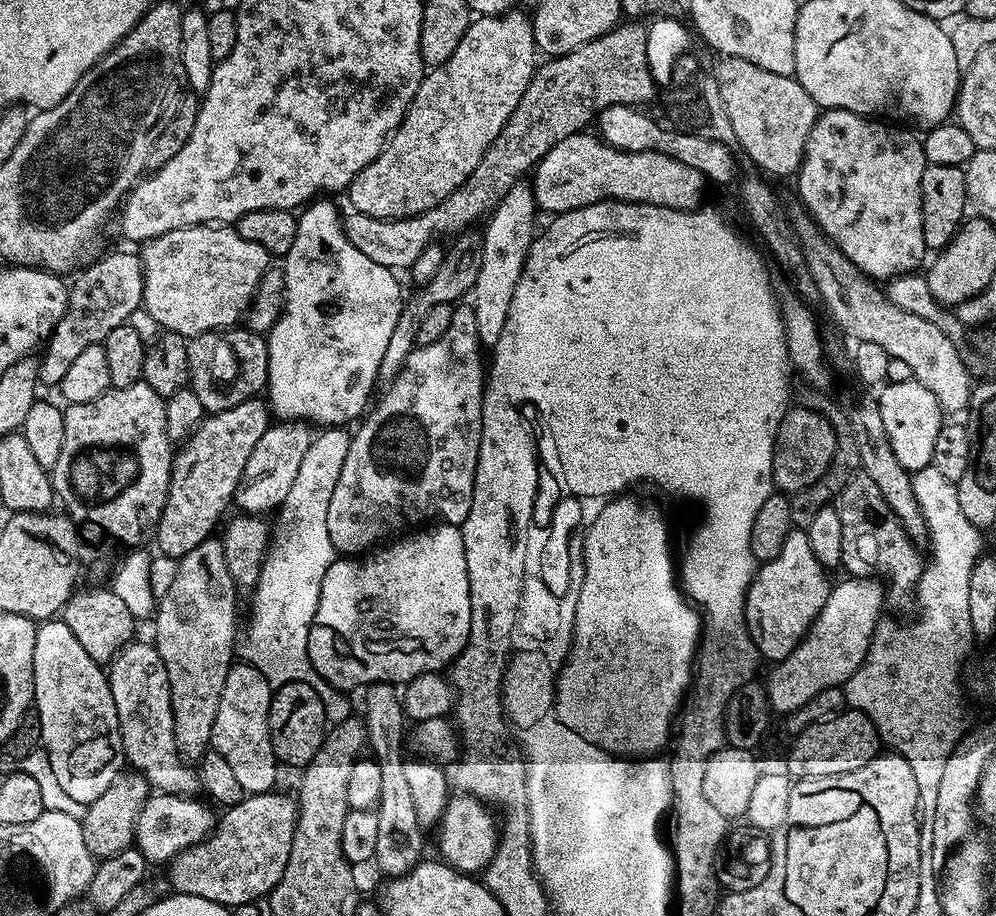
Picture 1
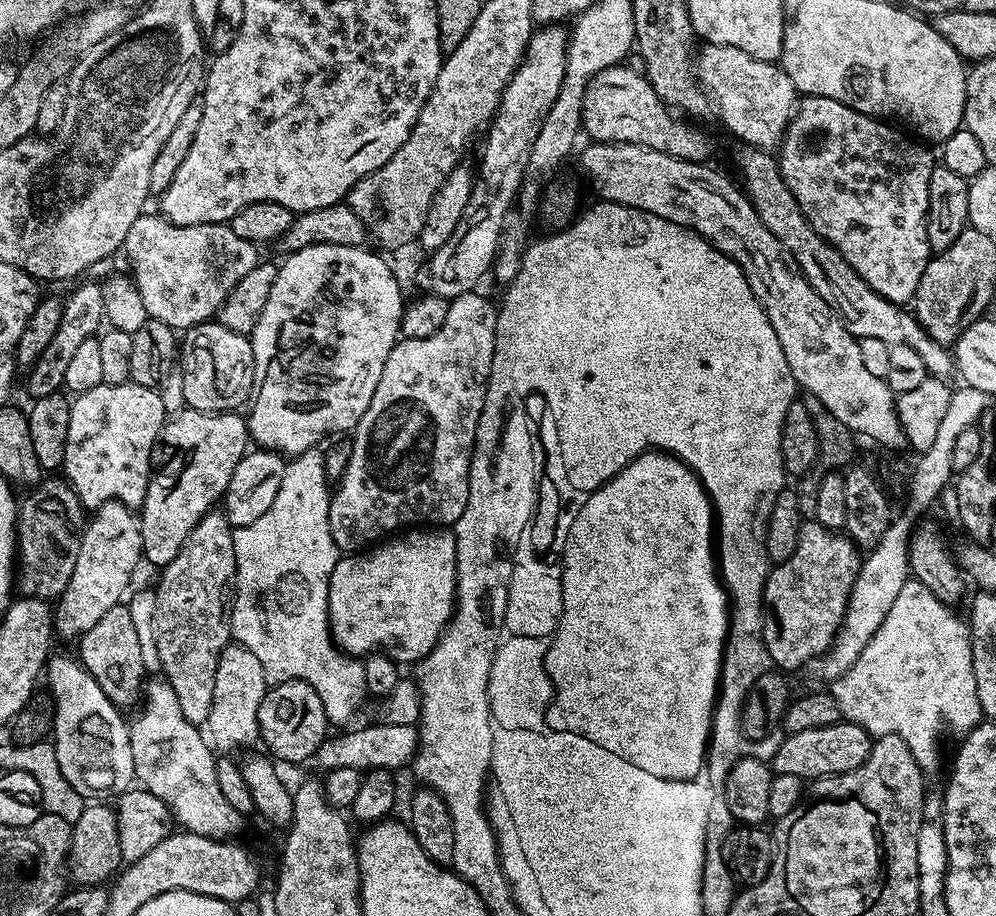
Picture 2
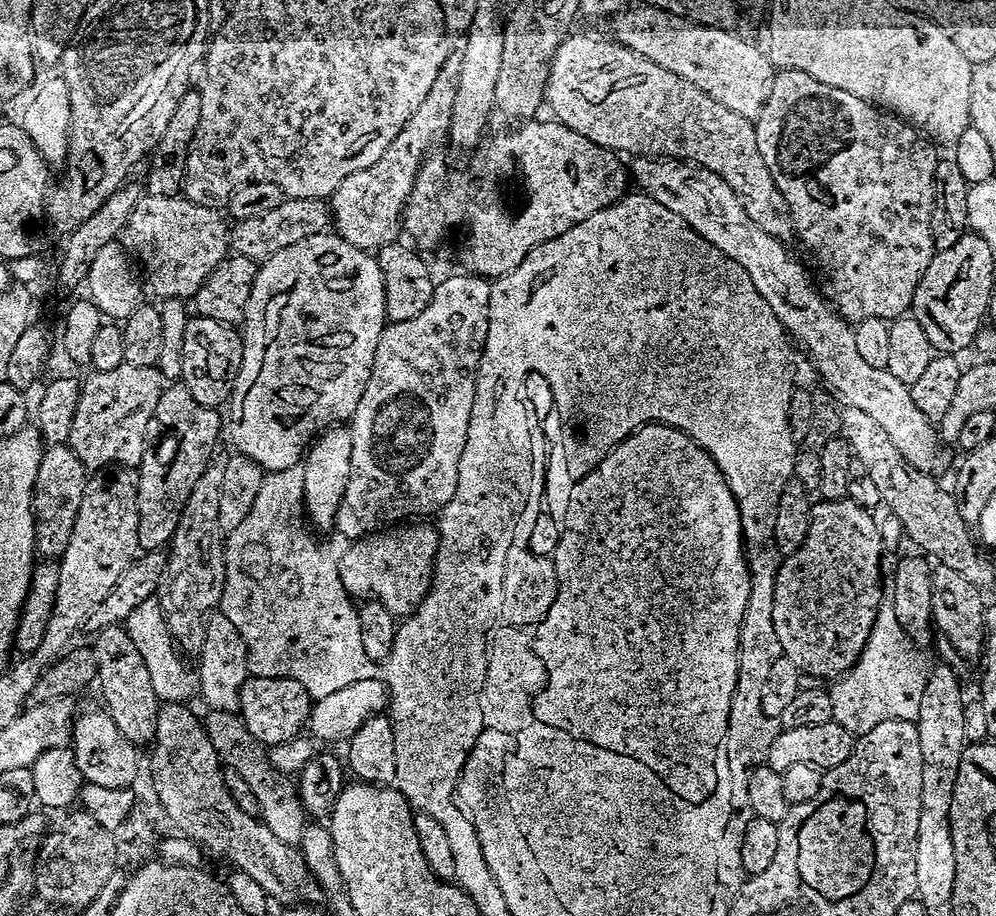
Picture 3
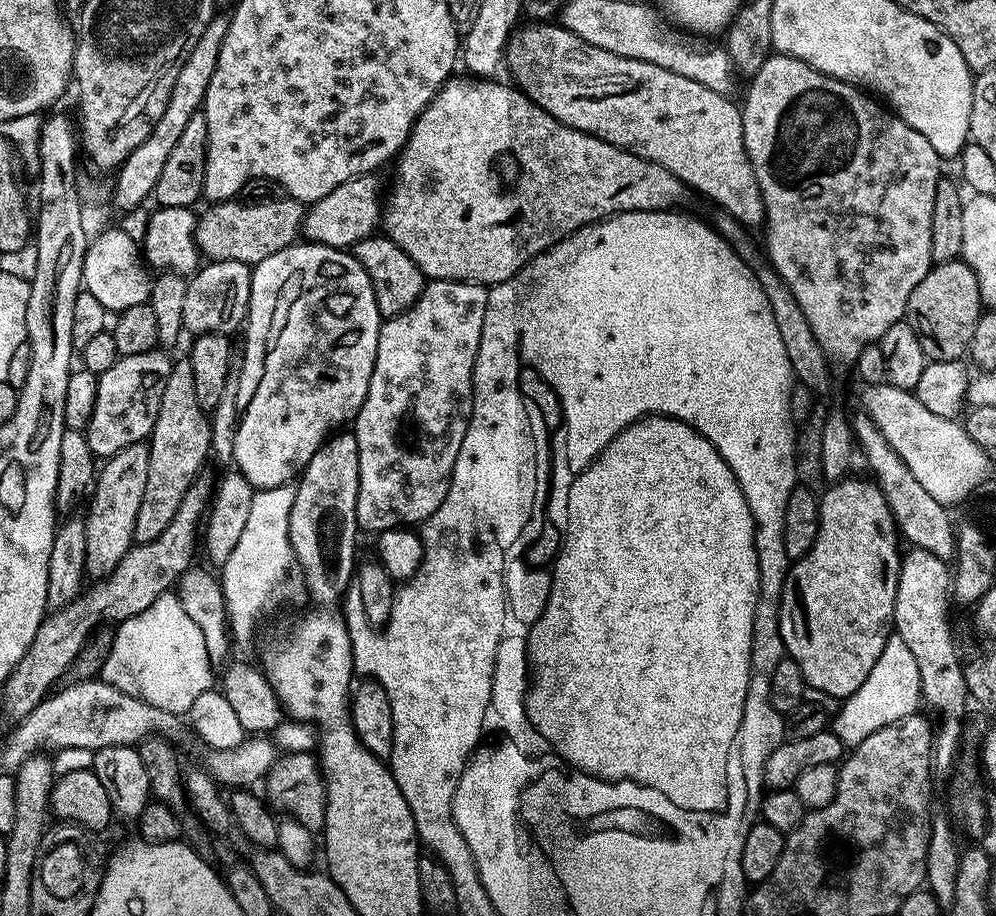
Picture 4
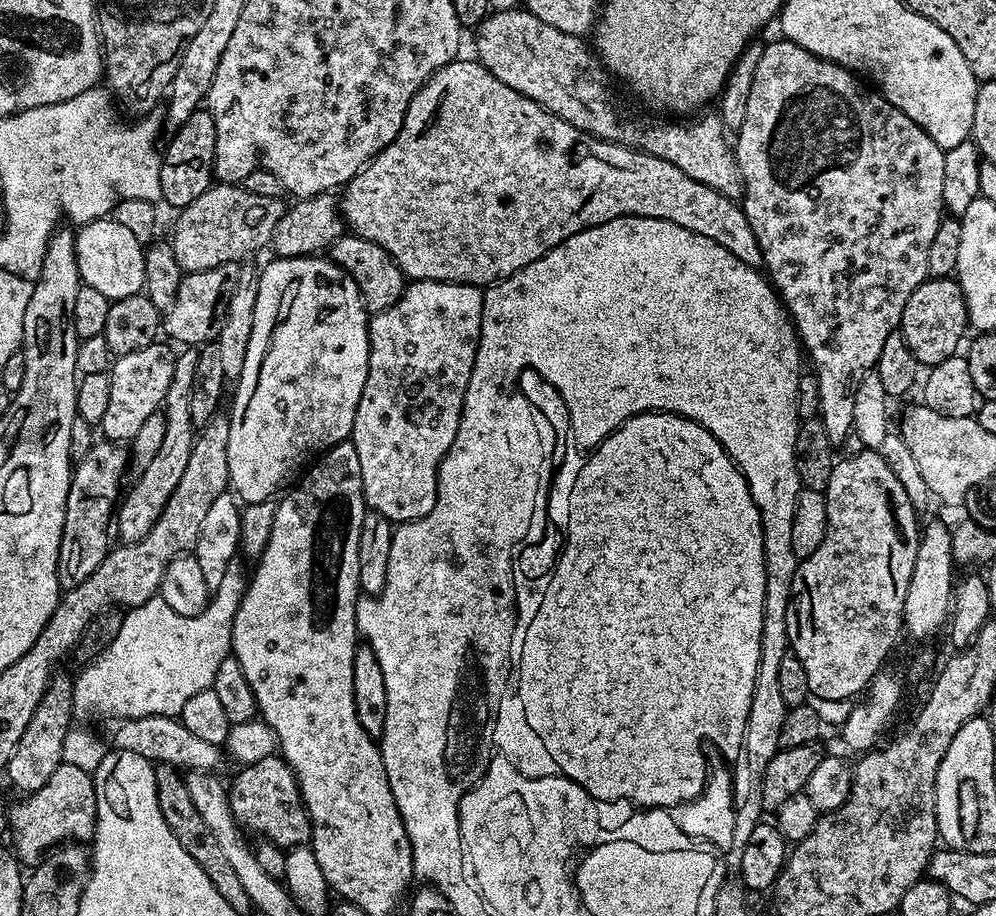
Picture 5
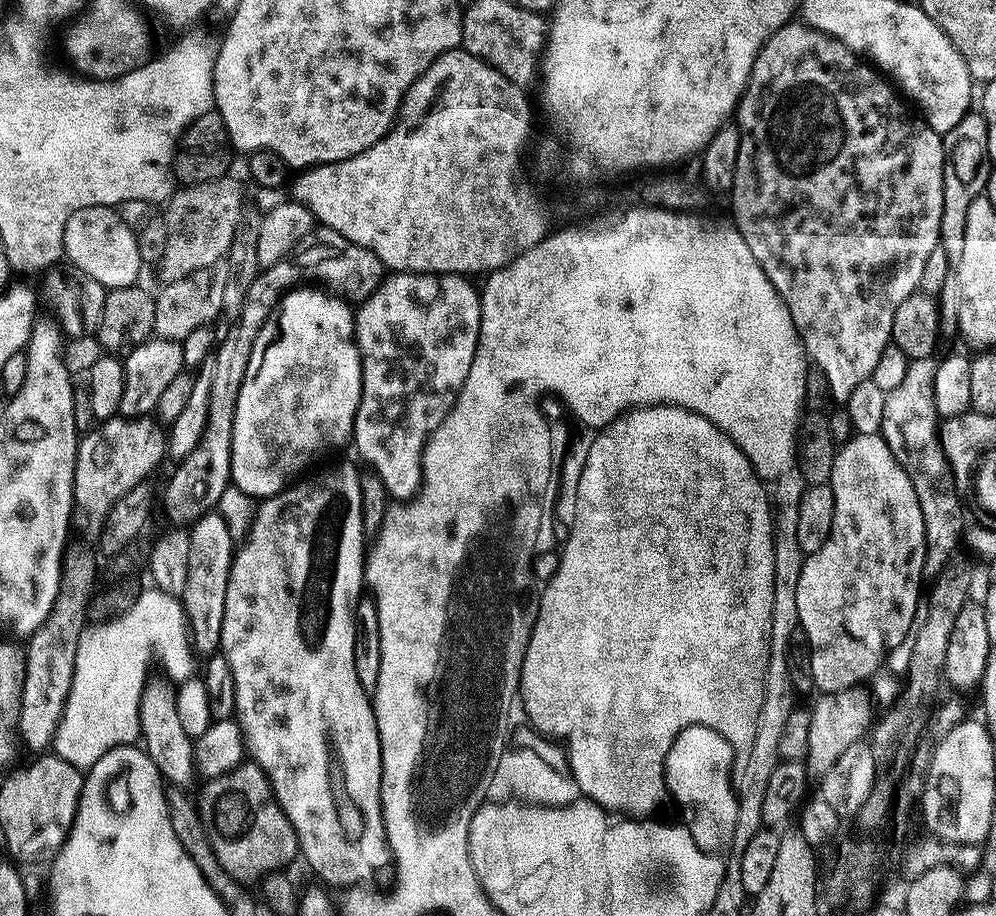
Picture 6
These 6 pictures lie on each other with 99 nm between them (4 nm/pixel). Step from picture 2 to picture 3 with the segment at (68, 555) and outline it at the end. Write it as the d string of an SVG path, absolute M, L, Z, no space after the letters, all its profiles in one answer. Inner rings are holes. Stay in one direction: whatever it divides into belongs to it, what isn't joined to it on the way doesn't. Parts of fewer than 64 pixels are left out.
M52 444L43 451L33 496L36 549L41 557L59 559L68 548L78 510L88 493L86 475L88 475L88 469L66 444Z

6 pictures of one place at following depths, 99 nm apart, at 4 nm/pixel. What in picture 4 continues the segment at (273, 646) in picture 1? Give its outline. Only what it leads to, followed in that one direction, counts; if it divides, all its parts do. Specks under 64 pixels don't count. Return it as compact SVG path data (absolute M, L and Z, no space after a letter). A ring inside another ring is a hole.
M289 487L265 488L253 491L251 504L247 512L246 524L239 534L230 557L220 565L221 574L218 574L218 584L223 590L225 617L230 625L230 636L233 641L240 644L248 644L252 640L252 631L256 628L256 616L262 616L269 612L270 608L282 605L286 599L293 598L299 583L292 581L286 572L286 562L293 561L292 548L289 545L288 522L289 512L293 506L295 491Z

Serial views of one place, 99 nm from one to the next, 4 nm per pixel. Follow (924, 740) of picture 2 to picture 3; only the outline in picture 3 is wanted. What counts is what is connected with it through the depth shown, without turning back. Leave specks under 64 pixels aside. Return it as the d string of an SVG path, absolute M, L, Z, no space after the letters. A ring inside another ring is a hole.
M890 602L881 603L863 654L855 667L831 685L833 723L842 726L853 737L861 737L881 722L915 721L930 673L921 652L902 630Z

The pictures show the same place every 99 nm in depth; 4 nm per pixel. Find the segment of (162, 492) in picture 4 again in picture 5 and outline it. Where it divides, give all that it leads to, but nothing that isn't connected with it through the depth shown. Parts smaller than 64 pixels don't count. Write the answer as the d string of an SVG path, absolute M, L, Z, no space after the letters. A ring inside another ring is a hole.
M188 346L177 355L174 366L174 378L172 379L172 389L166 394L162 411L165 416L166 434L162 441L162 446L158 449L158 454L150 460L144 471L138 476L137 484L127 492L119 501L118 511L115 513L114 532L120 535L120 544L133 544L142 538L158 522L174 486L178 486L178 478L182 478L182 470L186 470L186 462L190 458L190 450L194 439L194 428L192 432L192 411L193 405L190 403L189 389L184 389L184 383L195 381L198 375L198 365L200 353L195 347Z

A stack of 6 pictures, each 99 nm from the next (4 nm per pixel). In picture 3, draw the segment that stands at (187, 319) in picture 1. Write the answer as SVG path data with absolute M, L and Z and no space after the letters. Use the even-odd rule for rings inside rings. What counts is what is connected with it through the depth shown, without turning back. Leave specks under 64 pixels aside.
M145 195L134 206L128 219L128 225L122 233L122 244L133 257L140 259L144 267L143 279L149 293L160 296L161 301L187 301L195 297L196 292L210 278L210 274L230 255L230 228L220 221L215 207L195 204L192 200L175 196L174 198L154 198Z

